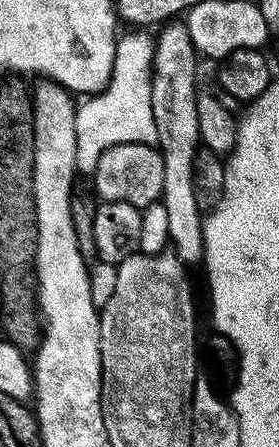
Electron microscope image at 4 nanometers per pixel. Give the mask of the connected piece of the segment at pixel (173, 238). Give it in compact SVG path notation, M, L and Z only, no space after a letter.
M165 24L160 27L161 35L155 38L155 51L153 53L152 73L155 75L155 86L159 91L159 98L165 103L159 106L159 122L163 127L165 146L163 153L165 156L165 183L161 189L163 201L167 208L168 223L170 224L169 241L177 248L175 254L182 263L188 264L202 257L203 239L201 237L201 227L203 225L203 211L195 200L193 191L193 159L197 157L200 139L199 116L197 115L197 61L199 55L193 48L193 41L189 35L188 25L173 26L177 24Z

